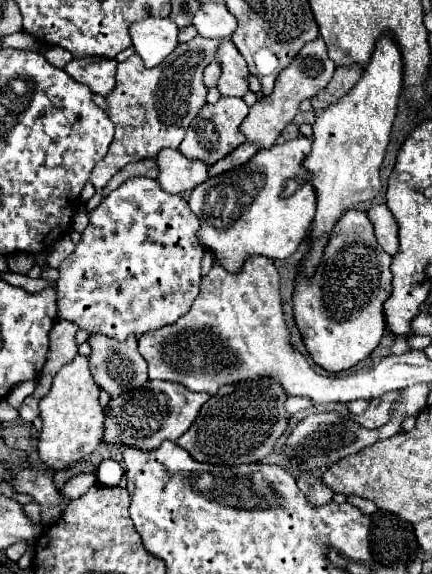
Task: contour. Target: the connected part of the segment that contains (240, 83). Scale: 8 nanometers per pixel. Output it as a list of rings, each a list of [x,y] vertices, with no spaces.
[[[222,40],[214,52],[214,62],[220,64],[222,74],[218,80],[218,90],[222,96],[244,96],[248,92],[248,68],[236,50],[232,40]]]

